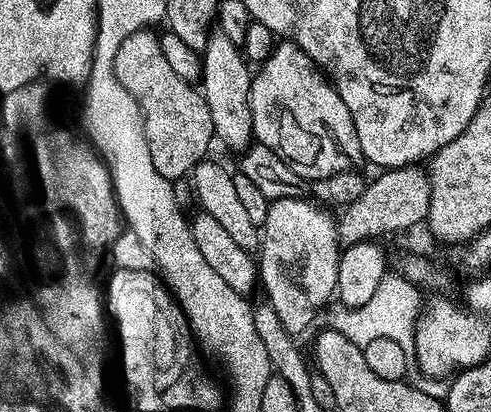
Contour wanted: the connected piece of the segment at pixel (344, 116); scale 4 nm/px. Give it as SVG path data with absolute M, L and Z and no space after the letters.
M282 41L273 48L270 56L263 59L250 80L250 104L254 122L254 139L268 145L300 177L308 181L321 181L332 173L344 173L363 166L360 137L356 137L356 125L348 105L340 101L340 93L321 69L296 44Z

